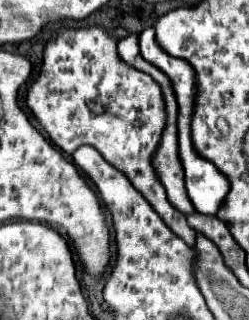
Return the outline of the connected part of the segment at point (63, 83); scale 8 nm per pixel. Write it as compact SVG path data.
M103 27L59 29L45 43L41 75L29 87L25 103L59 149L73 153L81 145L95 147L141 191L167 227L193 247L197 233L187 225L185 215L169 203L151 163L167 123L161 87L147 73L127 67L115 55L115 43L119 41Z

